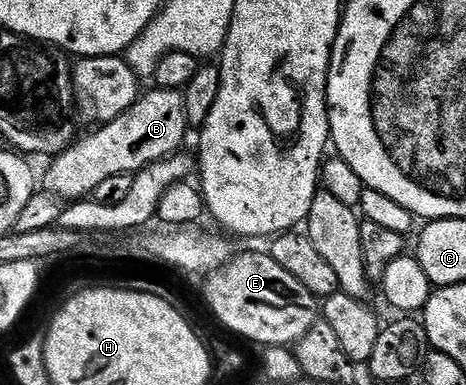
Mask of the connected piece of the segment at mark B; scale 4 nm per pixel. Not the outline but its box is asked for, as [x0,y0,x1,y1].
[42,88,190,203]

